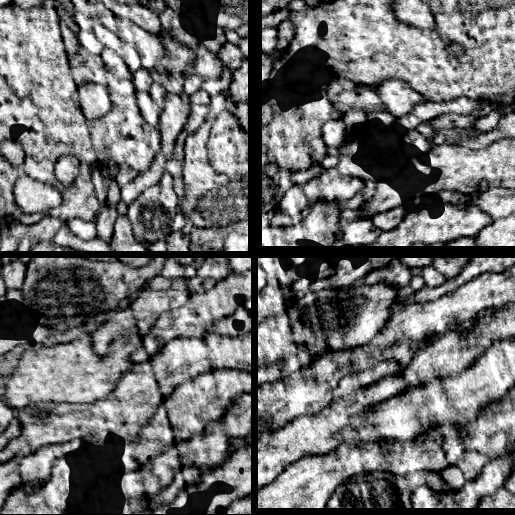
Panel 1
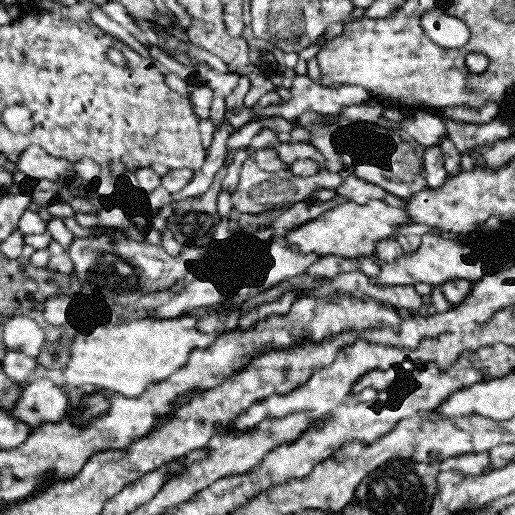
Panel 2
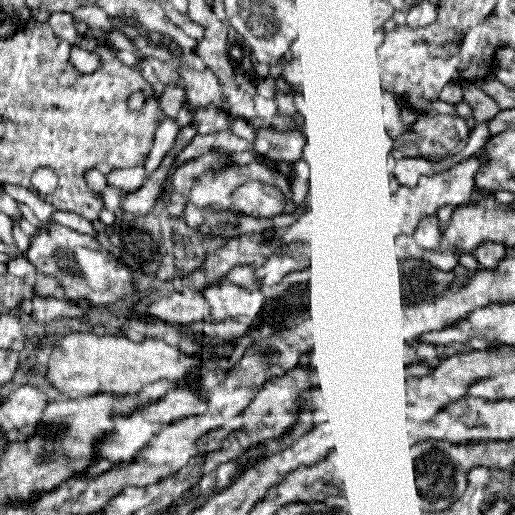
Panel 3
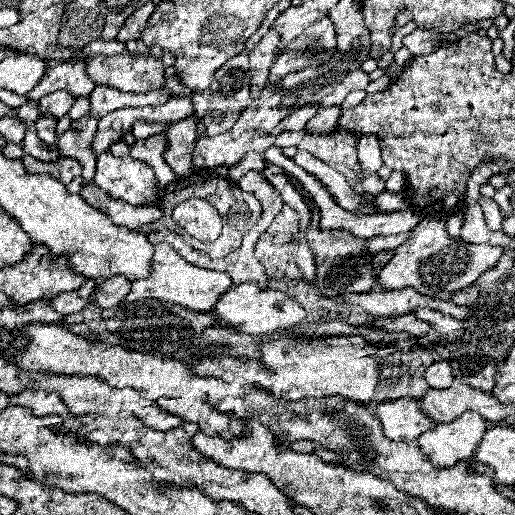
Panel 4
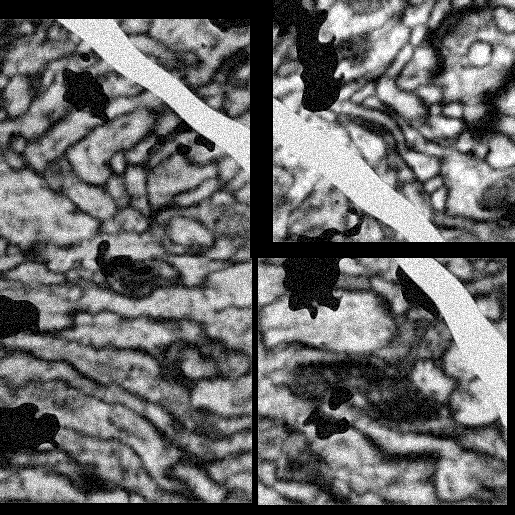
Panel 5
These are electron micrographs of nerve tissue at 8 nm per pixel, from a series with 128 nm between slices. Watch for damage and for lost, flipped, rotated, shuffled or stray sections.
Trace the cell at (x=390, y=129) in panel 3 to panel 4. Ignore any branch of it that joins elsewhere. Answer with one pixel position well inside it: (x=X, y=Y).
(x=177, y=151)

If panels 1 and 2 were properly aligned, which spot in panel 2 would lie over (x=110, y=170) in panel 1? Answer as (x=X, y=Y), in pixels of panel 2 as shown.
(x=159, y=176)

